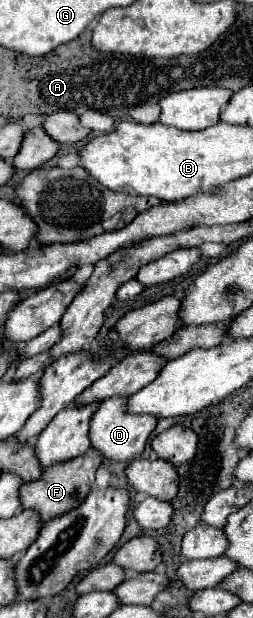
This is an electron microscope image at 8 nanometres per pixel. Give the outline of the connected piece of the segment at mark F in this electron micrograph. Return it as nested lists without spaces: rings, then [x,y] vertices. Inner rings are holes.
[[[93,448],[85,454],[85,456],[77,456],[75,460],[69,460],[65,464],[59,464],[57,468],[47,468],[39,480],[35,480],[33,484],[23,484],[19,488],[19,500],[21,500],[21,508],[29,508],[33,512],[39,514],[41,524],[63,516],[67,512],[71,512],[73,508],[77,508],[87,494],[91,492],[91,486],[95,484],[95,472],[97,466],[101,466],[101,456],[97,456],[97,452],[93,452]]]

